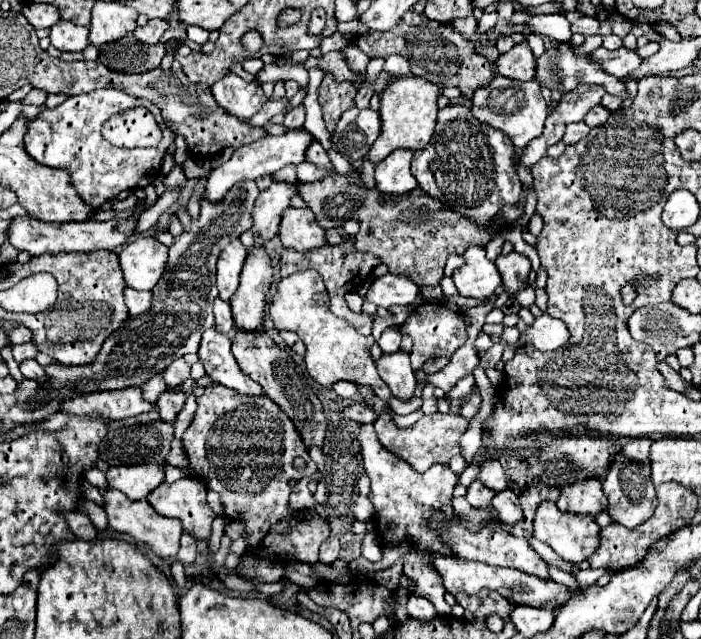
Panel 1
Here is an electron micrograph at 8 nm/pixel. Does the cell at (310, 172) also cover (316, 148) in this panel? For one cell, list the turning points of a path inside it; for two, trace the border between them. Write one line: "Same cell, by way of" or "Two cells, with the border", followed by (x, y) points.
Two cells, with the border (305, 161), (311, 162), (312, 164), (316, 164), (316, 166), (325, 168), (327, 169), (327, 171), (330, 172)

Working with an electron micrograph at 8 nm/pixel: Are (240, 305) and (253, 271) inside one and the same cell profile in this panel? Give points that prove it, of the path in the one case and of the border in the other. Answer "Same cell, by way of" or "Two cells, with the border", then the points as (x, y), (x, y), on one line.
Same cell, by way of (248, 288)

